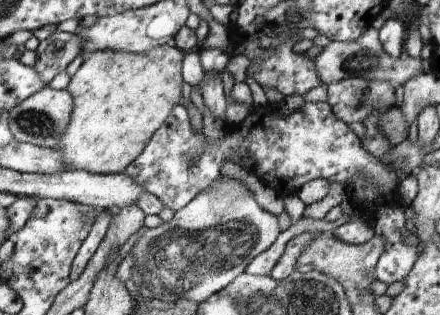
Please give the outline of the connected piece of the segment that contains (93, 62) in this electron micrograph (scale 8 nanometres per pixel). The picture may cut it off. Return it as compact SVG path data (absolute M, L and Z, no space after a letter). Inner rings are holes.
M164 44L154 49L149 49L147 52L140 52L137 54L131 54L130 52L119 52L116 50L98 50L93 51L86 59L83 60L83 64L78 68L78 71L71 76L70 82L66 89L73 95L73 113L67 125L67 131L64 132L63 137L60 139L59 144L54 148L63 155L65 163L65 171L72 170L86 170L95 174L122 174L125 169L140 156L144 148L147 147L151 141L151 137L155 135L158 129L167 121L167 117L171 115L175 109L174 105L180 103L180 97L182 97L182 75L180 75L180 69L182 69L182 53L187 53L181 49L178 49L174 45Z

